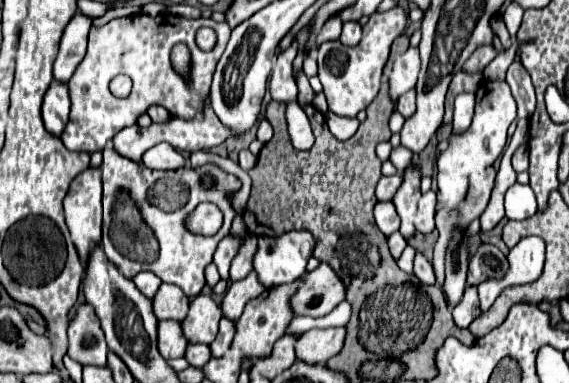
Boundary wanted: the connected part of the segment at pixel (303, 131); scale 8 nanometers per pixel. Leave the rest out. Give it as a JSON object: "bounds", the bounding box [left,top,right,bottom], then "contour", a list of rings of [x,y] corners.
{"bounds":[286,105,314,151],"contour":[[[286,105],[286,120],[292,145],[300,151],[308,150],[314,144],[314,135],[310,121],[304,109],[298,105]]]}

